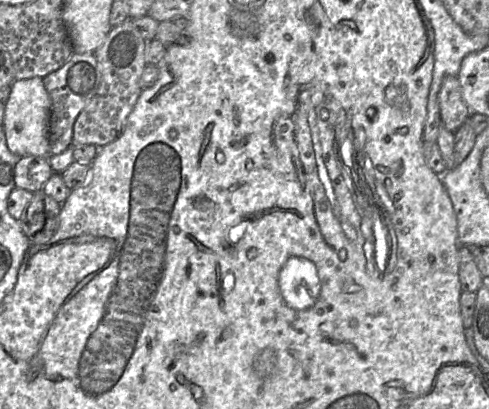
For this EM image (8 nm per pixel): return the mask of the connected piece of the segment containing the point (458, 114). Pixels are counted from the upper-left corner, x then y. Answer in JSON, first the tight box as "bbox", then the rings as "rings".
{"bbox":[438,75,471,132],"rings":[[[448,75],[443,79],[438,93],[438,101],[442,125],[451,132],[455,132],[471,114],[463,100],[457,76]]]}

